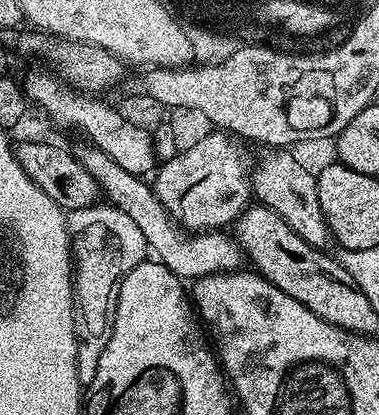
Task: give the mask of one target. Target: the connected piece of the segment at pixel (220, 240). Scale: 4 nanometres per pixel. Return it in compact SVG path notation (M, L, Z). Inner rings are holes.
M91 144L83 145L73 147L74 157L84 166L88 174L95 178L101 195L113 208L128 214L128 218L131 218L141 230L147 247L159 263L168 266L179 279L195 280L216 272L237 271L243 265L241 262L244 262L244 254L240 246L230 236L229 238L226 236L227 233L220 230L189 233L182 229L174 223L165 206L159 202L153 187L143 177L129 174L128 170L121 169L98 147ZM182 243L185 244L183 250Z

